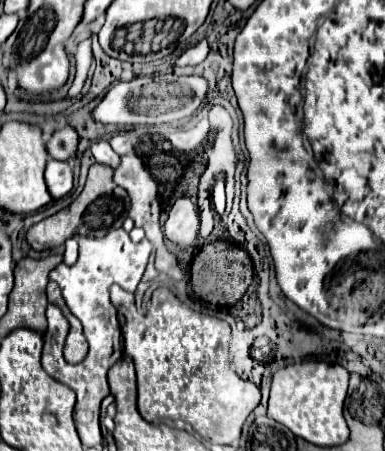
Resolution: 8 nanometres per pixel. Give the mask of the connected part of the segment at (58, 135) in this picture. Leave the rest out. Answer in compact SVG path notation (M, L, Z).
M65 126L61 132L55 132L53 138L47 142L47 154L53 160L71 160L77 154L79 134L75 128Z

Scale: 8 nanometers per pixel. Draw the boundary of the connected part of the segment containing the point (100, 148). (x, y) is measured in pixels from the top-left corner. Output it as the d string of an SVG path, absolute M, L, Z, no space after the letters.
M103 138L103 140L97 140L91 144L91 152L95 156L97 162L101 164L107 164L111 168L117 168L119 166L119 154L111 148L111 144Z

